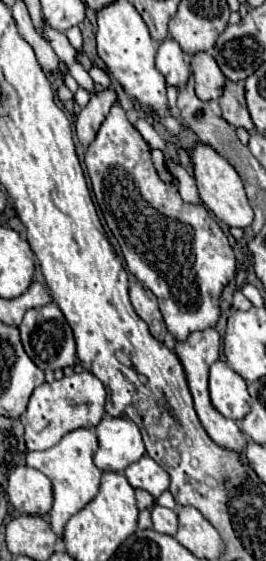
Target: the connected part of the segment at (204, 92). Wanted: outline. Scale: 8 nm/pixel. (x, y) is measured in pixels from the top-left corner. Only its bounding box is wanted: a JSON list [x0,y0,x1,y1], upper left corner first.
[191,53,225,101]

